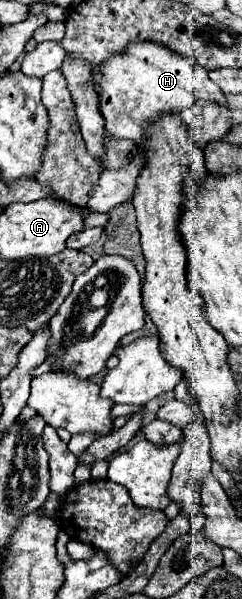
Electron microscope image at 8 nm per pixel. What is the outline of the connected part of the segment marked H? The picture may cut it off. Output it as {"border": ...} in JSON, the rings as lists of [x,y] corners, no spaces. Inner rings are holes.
{"border":[[[130,42],[128,50],[112,54],[100,66],[100,112],[106,120],[106,132],[112,138],[128,138],[138,146],[152,120],[162,112],[182,112],[194,100],[214,100],[224,104],[222,90],[208,78],[208,72],[192,58],[174,54],[160,42]]]}

